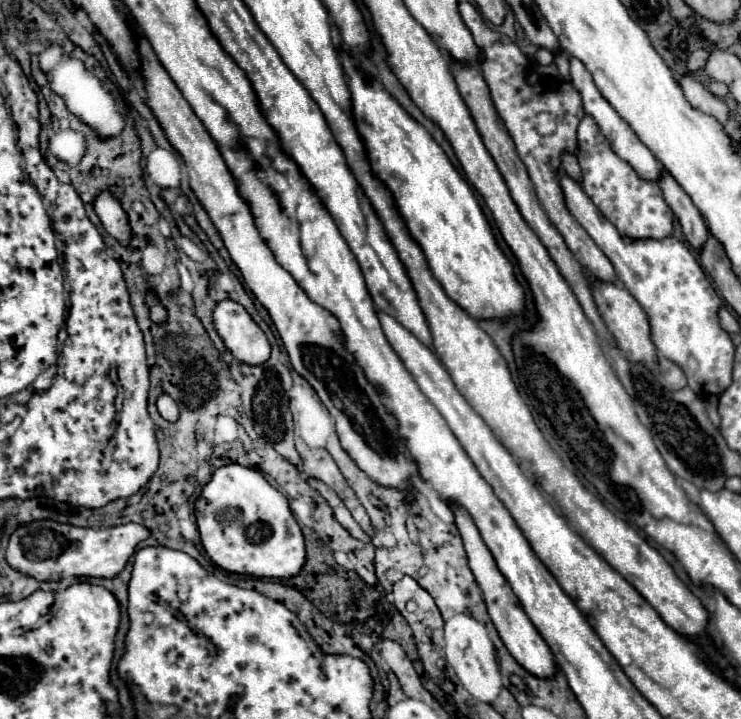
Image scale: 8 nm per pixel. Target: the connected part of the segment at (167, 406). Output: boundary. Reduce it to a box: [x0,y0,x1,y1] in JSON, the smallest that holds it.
[156,398,180,420]

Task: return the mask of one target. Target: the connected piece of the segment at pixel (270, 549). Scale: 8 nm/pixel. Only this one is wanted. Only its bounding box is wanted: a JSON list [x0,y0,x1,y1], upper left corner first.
[196,464,304,578]

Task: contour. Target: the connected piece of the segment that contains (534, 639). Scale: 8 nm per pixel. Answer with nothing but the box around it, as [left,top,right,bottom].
[450,504,556,678]

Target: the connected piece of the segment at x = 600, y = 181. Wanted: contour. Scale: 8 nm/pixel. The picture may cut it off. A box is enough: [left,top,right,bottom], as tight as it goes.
[578,116,672,238]

